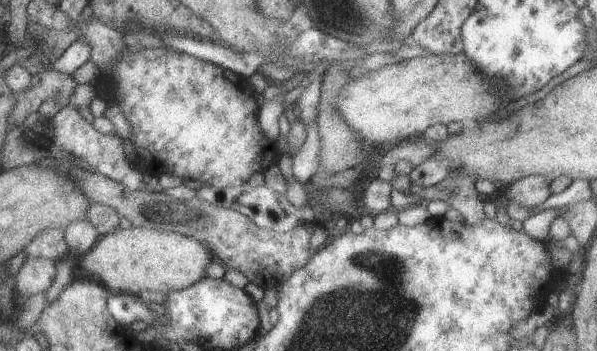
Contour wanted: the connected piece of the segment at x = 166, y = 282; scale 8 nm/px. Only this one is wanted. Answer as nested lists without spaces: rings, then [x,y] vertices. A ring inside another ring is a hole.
[[[146,227],[120,229],[103,235],[96,248],[86,253],[80,262],[94,279],[106,286],[110,292],[140,294],[151,290],[167,295],[202,280],[206,269],[216,256],[209,248],[194,237],[168,231],[157,231]]]

